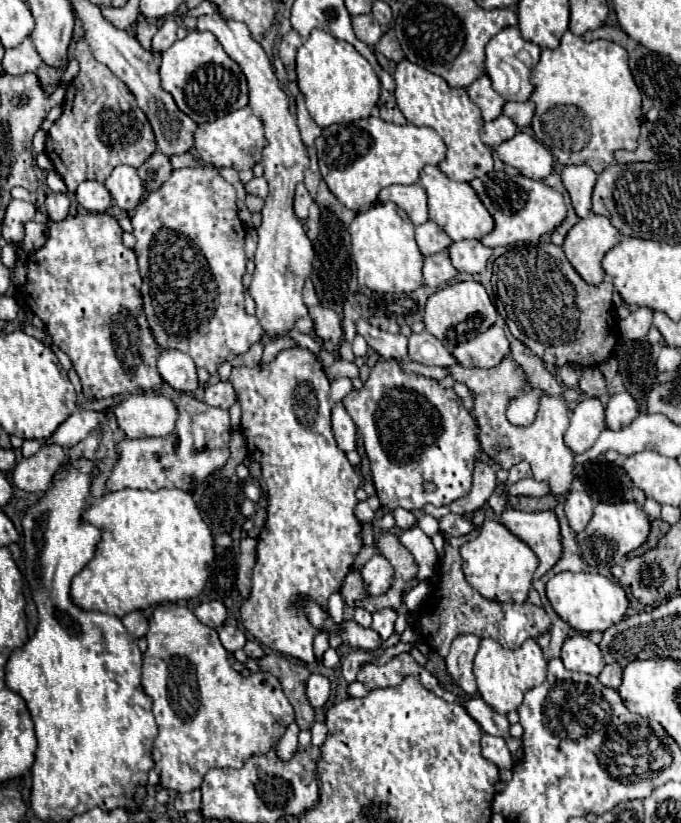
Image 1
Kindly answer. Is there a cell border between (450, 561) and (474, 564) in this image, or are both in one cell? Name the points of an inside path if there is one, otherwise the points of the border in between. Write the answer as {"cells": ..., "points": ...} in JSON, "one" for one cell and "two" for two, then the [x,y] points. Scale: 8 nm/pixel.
{"cells":"two","points":[[460,549],[464,576],[468,584],[484,596],[484,598],[503,603],[522,603],[527,601]]}

